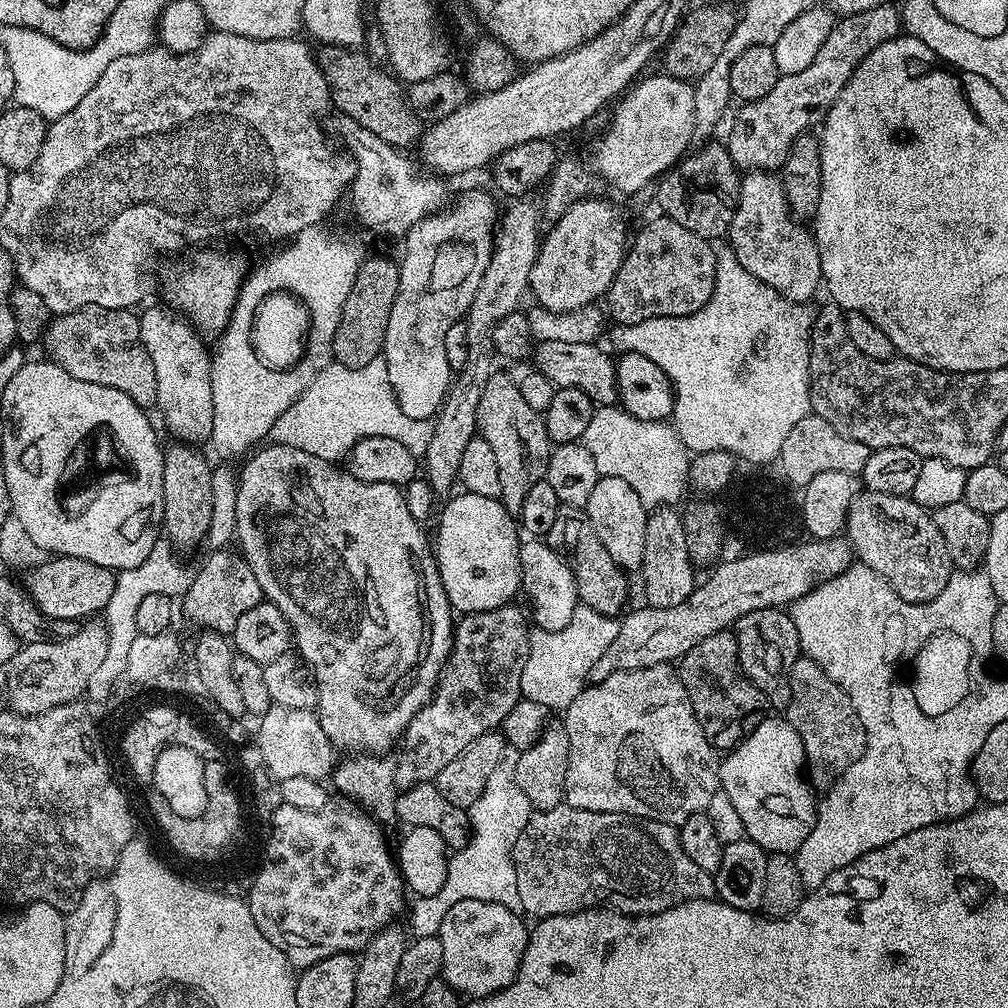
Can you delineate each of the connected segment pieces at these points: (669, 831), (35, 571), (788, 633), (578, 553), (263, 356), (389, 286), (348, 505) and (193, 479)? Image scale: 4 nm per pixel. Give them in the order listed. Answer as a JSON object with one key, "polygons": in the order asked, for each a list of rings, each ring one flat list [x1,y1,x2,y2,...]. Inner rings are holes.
{"polygons":[[[559,804,557,808,551,808,545,812,533,811,532,817,526,822,522,834,518,834,518,842,514,842,512,851,514,862,514,874,518,874,518,898,520,908,528,911,532,918,543,918,545,916,561,916,571,912,583,912,586,908,599,908,607,906,613,910,623,910,629,914,649,916,670,910,687,900,710,900,716,896,716,881,713,873,702,870,702,866,686,855,682,850,682,842,677,825,667,824,661,820,642,820,635,816,623,816,617,812,595,812,594,810,578,810,569,804]],[[58,556,48,559,45,564,39,564,37,568,27,569,25,576,28,577,22,580,24,591,49,620,80,622,95,617,92,616,95,612,96,615,103,613,114,591,117,573,106,566,86,562,86,558]],[[763,608,750,614,742,614,742,618,738,618,734,625,734,635,738,646,740,668,748,677,748,681,758,686,758,690,762,690,762,694,773,709,787,709,790,702,788,671,802,656,798,630,794,630,791,615,778,608]],[[561,506,558,510,558,518,554,518,554,526,550,526,546,543,570,566,580,595,579,603,598,610,598,614,603,616,619,617,625,611,629,573,620,568,605,546,602,546,598,535,591,528,591,522,584,508]],[[278,288,273,293,258,294,250,322,247,323,249,349,266,370,275,370,280,374,295,371,296,366,304,363,311,349,314,321,311,304,291,288]],[[372,256,361,263,358,278,354,278,354,286,350,286,350,298,346,298,346,306,342,306,342,318,334,334,332,354,335,363,343,364,345,368,361,368,383,353,390,310,399,289,400,265,395,259]],[[269,443,268,448,257,447,255,451,247,457,248,461,244,464,244,469,239,469,238,486,237,486,237,528,235,539,239,542,239,551,242,553,244,561,250,566,250,570,254,570,254,578,258,578,258,586,261,593,271,603,278,606,278,610,282,610,282,614,286,614,286,618,292,627,294,637,294,648,302,657,305,664,309,665,312,670,312,675,316,677,316,685,318,686,318,702,316,708,320,717,320,725,322,730,326,730,326,738,331,742,333,749,340,750,345,748,345,753,348,754,384,754,389,750,395,749,398,741,403,737,404,731,410,726,410,722,414,718,414,714,418,714,418,710,422,710,422,706,426,706,426,702,436,690,436,682,440,678,440,671,443,670,445,662,448,660,448,655,452,649,452,633,454,631,454,609,451,602,446,598,446,590,442,586,442,578,440,571,436,565,436,557,434,555,433,545,430,543,430,536,423,532,421,521,416,520,413,514,410,514,410,509,407,506,407,498,402,491,401,485,387,484,386,482,362,482,358,478,354,478,349,474,347,467,341,466,339,463,331,460,323,460,322,458,314,458,314,454,306,454,306,450,298,450,294,446,286,446,285,444]],[[172,442,164,448,164,473,162,474,162,498,164,522,162,532,167,539,181,548,192,548,203,541,211,528,211,493,213,465,208,464,199,447,183,442]]]}

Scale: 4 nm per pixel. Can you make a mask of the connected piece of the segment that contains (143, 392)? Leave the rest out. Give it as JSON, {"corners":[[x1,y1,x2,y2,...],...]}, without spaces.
{"corners":[[85,306,73,312,57,315,48,325,42,337,42,345,47,359,53,364,60,364,66,374,74,374,74,378,82,378,82,382,98,382,100,386,110,386,114,390,122,390,138,402,138,406,147,409,155,405,158,394,158,381,154,378,154,362,150,362,150,354,146,346,142,346,140,337,140,318,135,311,126,308,103,308,102,306]]}

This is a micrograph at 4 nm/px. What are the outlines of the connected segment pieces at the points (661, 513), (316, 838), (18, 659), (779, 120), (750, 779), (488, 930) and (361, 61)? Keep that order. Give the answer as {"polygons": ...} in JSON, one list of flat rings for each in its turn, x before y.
{"polygons":[[[672,506,657,507,647,513,645,528,645,554,638,569,639,575,644,575,644,596,648,599,645,601,654,608,685,604,698,583,698,576,695,576,697,573,686,550,686,530,681,513]],[[340,798,337,801,337,804,336,801,329,802,326,807,318,810,302,810,298,806,290,806,285,803,274,810,271,831,268,834,267,841,271,845,271,851,268,852,268,865,265,865,264,872,261,873,259,883,256,884,252,896,253,911,256,920,259,921,260,928,263,928,264,933,267,933,267,936,284,949,284,956,296,970,306,969,314,962,322,962,322,958,330,958,334,954,359,953,375,938,376,933,393,923,392,916,398,915,400,911,403,913,406,908,406,900,404,904,404,896,406,897,404,877,401,876,397,861,394,859,393,849,391,852,384,845,384,836,379,832,381,829,369,819,364,809,357,806,353,801,347,798]],[[96,622,85,623,77,627,74,634,52,638,43,644,25,643,10,662,3,664,7,707,11,711,24,716,38,715,54,710,54,706,77,703,87,693,91,678,98,666,102,666,107,650,106,624,92,623]],[[892,2,837,19,814,62,810,62,806,70,781,76,766,98,749,100,741,107,744,109,737,114,726,139,728,153,737,169,770,173,783,169,790,146,794,146,796,139,811,129,808,128,811,124,819,125,823,121,862,58,866,58,866,54,882,42,901,35,901,32,900,10]],[[769,715,721,759,720,787,742,817,745,837,764,852,795,854,814,830,818,800,806,779,802,738,787,718]],[[467,900,454,902,450,910,446,910,446,918,442,918,438,933,442,942,442,978,454,991,464,998,483,998,500,992,518,974,518,966,522,962,522,954,528,945,529,925,524,925,516,917,517,913,506,906,498,906,498,902,482,902,481,900]],[[336,44,323,45,319,50,320,69,328,83,331,103,335,107,337,104,343,115,370,130,370,134,382,138,382,142,401,150,408,150,411,144,413,147,419,141,422,135,421,118,409,106,405,89,395,75,387,71,379,72,380,68,364,50,340,48]]]}

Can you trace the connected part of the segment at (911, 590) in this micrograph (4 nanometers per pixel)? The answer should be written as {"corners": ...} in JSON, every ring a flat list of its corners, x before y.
{"corners":[[861,491,860,495,854,498,854,502,850,502,846,539,855,559,883,576,884,581,899,594,901,600,911,604,925,604,938,598,954,571,948,547,942,538,942,530,938,530,938,526,932,521,932,512,914,502,911,495,891,496]]}

